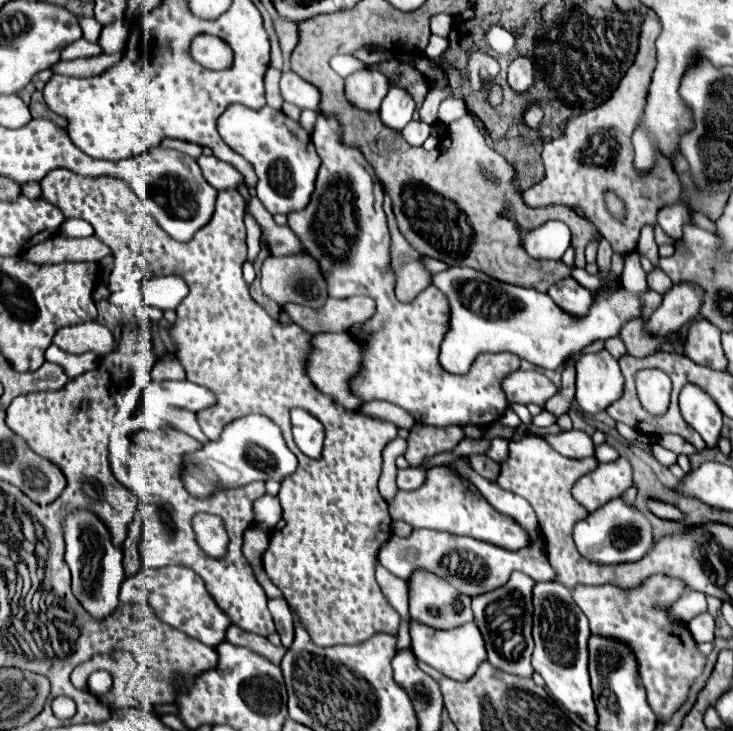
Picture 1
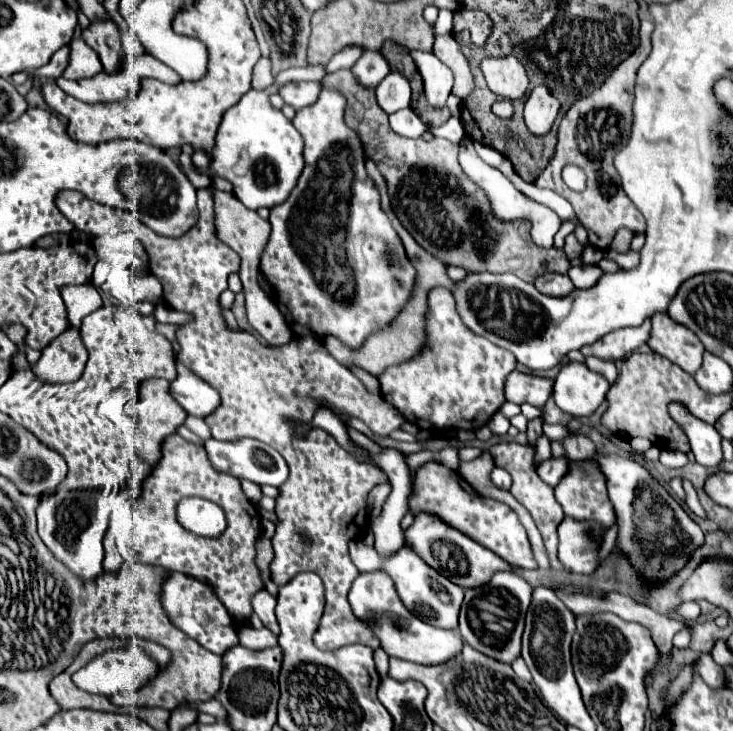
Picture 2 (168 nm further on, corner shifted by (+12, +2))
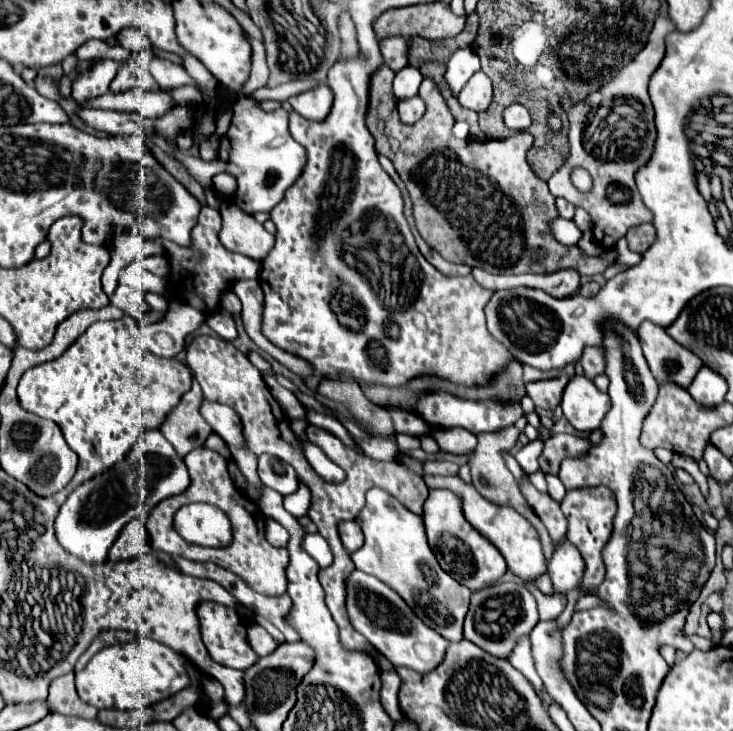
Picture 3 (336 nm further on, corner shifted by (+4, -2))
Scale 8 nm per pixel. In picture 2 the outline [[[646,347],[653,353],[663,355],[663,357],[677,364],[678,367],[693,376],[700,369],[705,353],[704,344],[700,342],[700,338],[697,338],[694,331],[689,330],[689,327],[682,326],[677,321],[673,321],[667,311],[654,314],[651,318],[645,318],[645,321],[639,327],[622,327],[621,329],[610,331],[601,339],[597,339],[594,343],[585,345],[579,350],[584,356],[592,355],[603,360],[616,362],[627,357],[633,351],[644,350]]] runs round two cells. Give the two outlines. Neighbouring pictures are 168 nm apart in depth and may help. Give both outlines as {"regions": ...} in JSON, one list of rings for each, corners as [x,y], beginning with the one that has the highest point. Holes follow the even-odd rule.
{"regions":[[[[667,311],[651,317],[647,349],[663,355],[693,376],[700,369],[705,353],[704,344],[694,331],[673,321]]],[[[645,318],[639,327],[622,327],[615,329],[597,339],[590,345],[580,348],[584,356],[597,356],[601,359],[613,360],[614,362],[633,353],[644,350],[647,347],[649,332],[651,331],[651,318]]]]}

